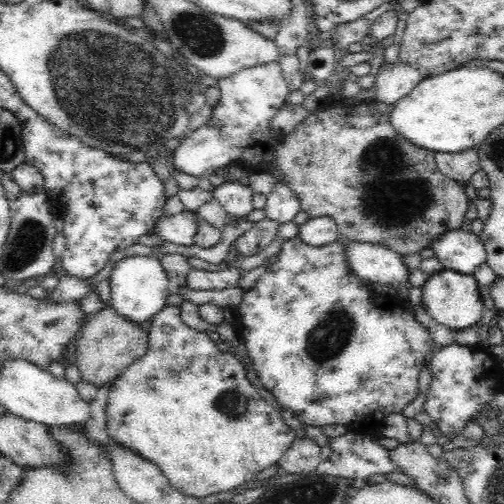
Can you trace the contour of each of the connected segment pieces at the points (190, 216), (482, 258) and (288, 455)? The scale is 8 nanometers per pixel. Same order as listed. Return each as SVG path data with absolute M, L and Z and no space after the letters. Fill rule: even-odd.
M186 210L160 218L150 230L150 234L159 236L164 242L182 244L182 246L192 246L196 232L198 232L196 215Z
M464 228L441 234L430 244L430 249L434 250L434 257L442 263L442 268L463 275L473 275L486 262L487 252L479 235Z
M296 438L279 460L280 470L288 474L308 474L318 468L321 447L310 438Z

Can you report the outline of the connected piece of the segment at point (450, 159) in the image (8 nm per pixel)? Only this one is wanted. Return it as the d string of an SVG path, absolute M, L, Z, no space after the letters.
M476 147L454 154L435 153L435 161L444 176L454 179L461 185L468 183L472 175L481 169L479 151Z

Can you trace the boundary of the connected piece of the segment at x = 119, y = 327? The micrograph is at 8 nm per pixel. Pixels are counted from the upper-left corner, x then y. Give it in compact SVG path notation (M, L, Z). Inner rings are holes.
M111 306L88 315L79 335L80 339L76 342L75 366L82 381L97 387L112 382L128 366L145 356L149 345L149 334L144 332L140 325L119 316Z

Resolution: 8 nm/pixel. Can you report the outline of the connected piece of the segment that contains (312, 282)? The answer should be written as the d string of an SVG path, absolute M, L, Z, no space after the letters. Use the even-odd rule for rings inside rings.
M296 236L284 241L277 253L276 262L265 270L252 288L244 291L242 302L234 310L237 316L234 325L248 349L255 382L268 389L276 400L283 407L291 410L292 414L305 426L322 427L343 424L346 428L358 430L368 421L381 422L390 414L401 414L406 404L410 404L418 396L418 374L425 364L426 355L435 350L430 332L422 324L414 322L414 318L392 318L390 310L386 310L374 302L374 291L371 284L364 283L354 271L350 270L348 255L344 251L344 240L339 239L330 244L315 247L306 244Z

